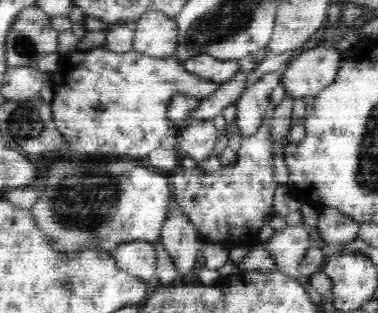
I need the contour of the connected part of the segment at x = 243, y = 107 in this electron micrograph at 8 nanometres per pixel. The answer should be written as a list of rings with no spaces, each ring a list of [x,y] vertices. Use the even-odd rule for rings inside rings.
[[[280,71],[268,72],[249,84],[237,101],[237,127],[242,137],[254,133],[264,117],[274,89],[280,84]]]

